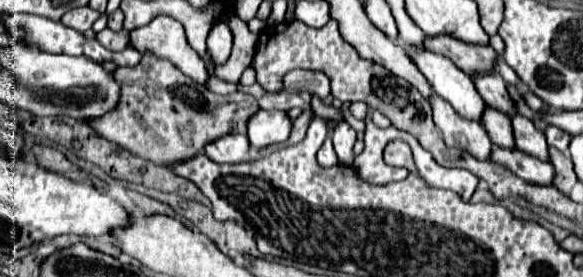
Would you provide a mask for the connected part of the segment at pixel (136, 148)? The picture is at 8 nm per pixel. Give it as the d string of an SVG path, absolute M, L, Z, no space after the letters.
M144 52L136 66L118 68L114 78L122 86L122 100L118 108L90 124L98 134L102 134L102 138L118 142L132 154L160 166L192 158L204 150L206 142L224 134L246 134L246 122L250 114L258 110L254 96L238 90L228 96L210 94L204 86L184 76L170 60L156 58L150 52Z

